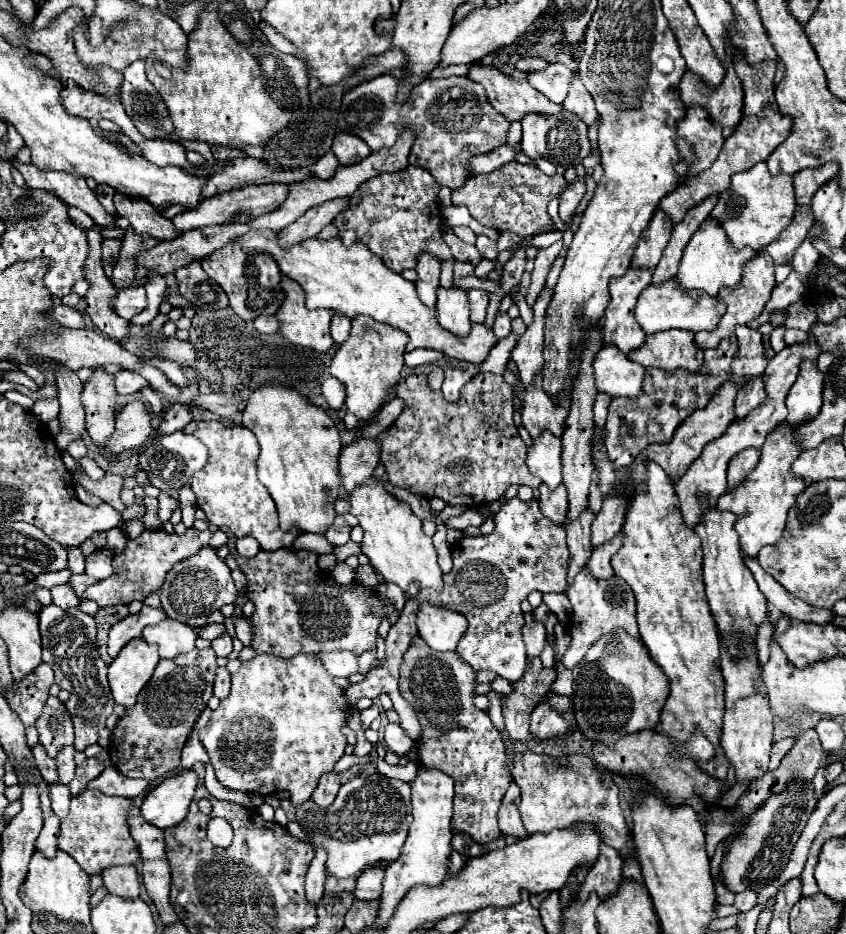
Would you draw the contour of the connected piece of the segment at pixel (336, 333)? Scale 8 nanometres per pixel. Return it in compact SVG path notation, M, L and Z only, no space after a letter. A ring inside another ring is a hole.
M335 314L331 320L331 336L337 344L343 344L349 338L349 330L351 330L351 320L347 316Z

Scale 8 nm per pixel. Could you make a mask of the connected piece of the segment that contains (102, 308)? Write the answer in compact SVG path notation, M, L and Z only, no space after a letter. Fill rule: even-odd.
M99 228L87 230L89 236L89 260L85 266L85 276L91 284L87 296L85 296L85 310L91 316L93 324L107 334L109 338L123 340L129 332L129 322L117 316L117 312L111 306L111 300L117 296L117 290L113 288L111 280L105 276L103 266L101 266L101 240L103 236L99 234Z

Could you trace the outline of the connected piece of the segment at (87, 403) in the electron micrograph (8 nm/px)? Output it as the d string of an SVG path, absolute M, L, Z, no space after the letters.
M95 368L91 380L83 386L81 400L87 414L87 432L107 462L117 462L117 454L107 450L107 440L115 430L115 398L113 376Z

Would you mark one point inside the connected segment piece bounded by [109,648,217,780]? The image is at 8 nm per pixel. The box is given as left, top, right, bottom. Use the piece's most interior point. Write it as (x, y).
(166, 709)

